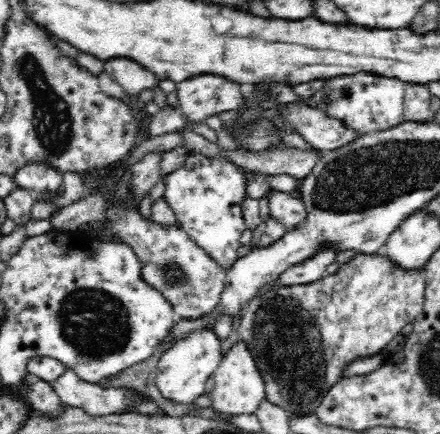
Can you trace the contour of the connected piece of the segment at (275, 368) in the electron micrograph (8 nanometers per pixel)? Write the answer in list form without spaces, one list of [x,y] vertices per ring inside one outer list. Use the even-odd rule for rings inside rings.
[[[379,252],[374,255],[358,253],[351,261],[342,265],[335,275],[328,274],[320,278],[320,280],[311,283],[288,285],[285,287],[278,286],[254,297],[242,310],[241,323],[238,327],[238,338],[246,343],[246,347],[248,347],[256,363],[256,369],[260,371],[260,376],[264,379],[265,398],[270,403],[287,410],[290,415],[307,417],[315,412],[316,407],[320,406],[324,395],[342,378],[344,368],[350,362],[354,362],[356,358],[366,358],[366,356],[372,356],[372,354],[377,352],[380,353],[388,342],[392,342],[396,335],[400,334],[400,331],[406,324],[414,322],[422,314],[422,302],[424,302],[424,277],[421,270],[404,271],[404,269],[394,266],[392,262],[389,262],[388,258],[385,258]]]

